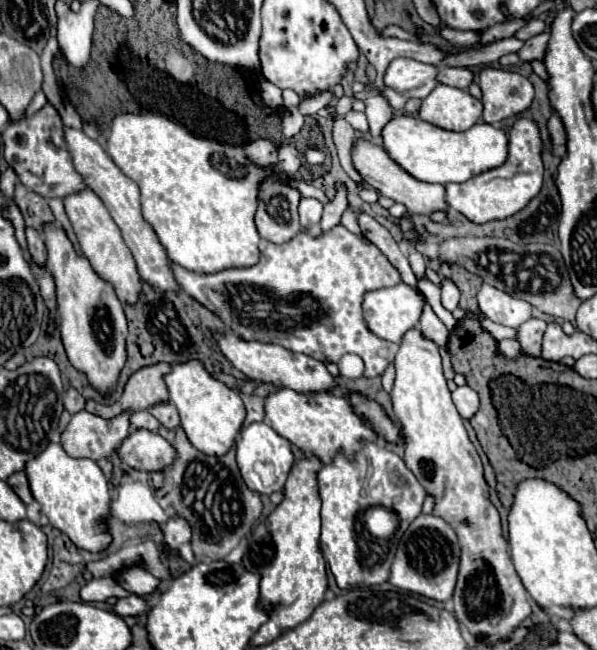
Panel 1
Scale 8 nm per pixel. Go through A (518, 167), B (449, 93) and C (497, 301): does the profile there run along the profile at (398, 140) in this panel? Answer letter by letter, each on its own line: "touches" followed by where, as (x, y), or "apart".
A: touches (489, 168)
B: touches (446, 128)
C: apart

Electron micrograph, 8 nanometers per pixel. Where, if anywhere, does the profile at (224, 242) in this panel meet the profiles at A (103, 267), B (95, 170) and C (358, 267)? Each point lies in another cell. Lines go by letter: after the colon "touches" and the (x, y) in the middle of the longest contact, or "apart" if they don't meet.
A: apart
B: touches (139, 201)
C: touches (223, 268)

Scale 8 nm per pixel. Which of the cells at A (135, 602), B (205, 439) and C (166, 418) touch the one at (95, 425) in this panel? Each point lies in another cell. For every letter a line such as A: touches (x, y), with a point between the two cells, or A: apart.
A: apart
B: apart
C: apart

